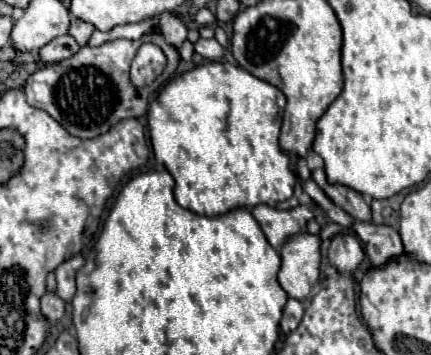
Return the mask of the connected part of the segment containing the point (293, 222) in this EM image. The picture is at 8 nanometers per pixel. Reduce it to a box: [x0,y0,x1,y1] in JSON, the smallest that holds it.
[252,202,322,250]

